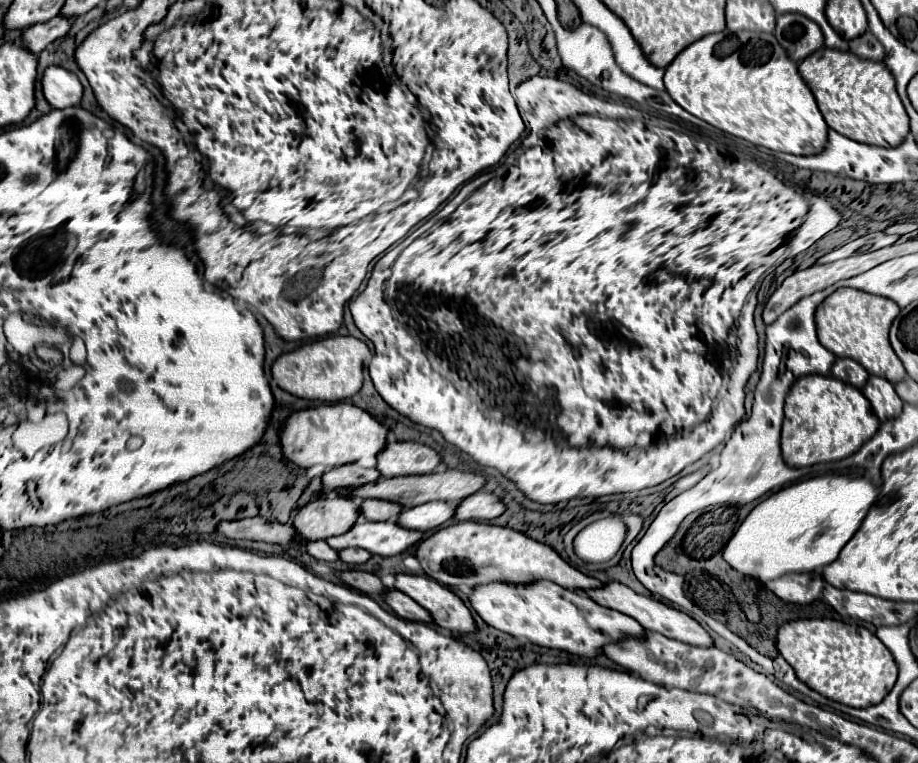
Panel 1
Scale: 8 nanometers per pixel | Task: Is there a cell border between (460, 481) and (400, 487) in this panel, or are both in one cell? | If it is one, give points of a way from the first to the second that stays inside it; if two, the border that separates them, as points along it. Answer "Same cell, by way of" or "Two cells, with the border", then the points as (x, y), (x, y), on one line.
Same cell, by way of (436, 483)

